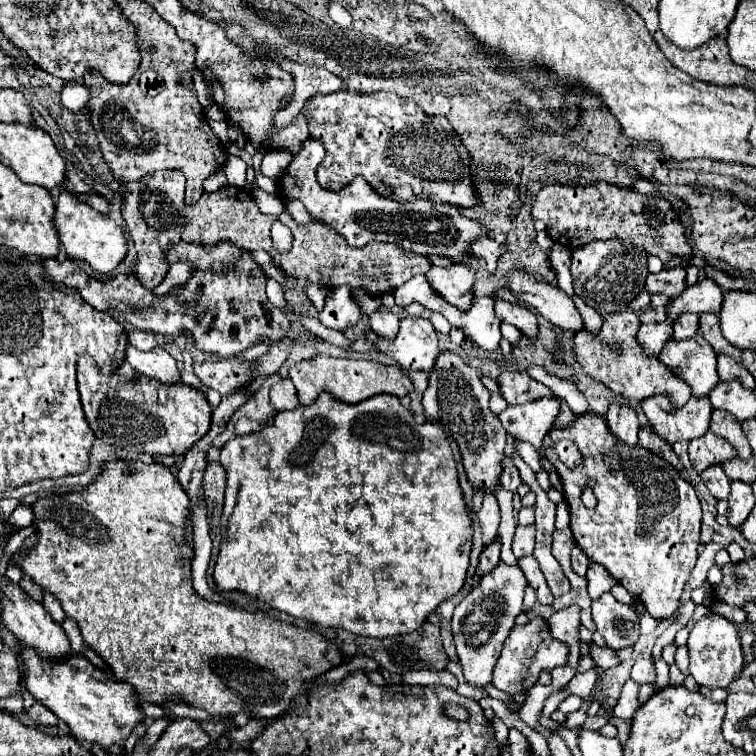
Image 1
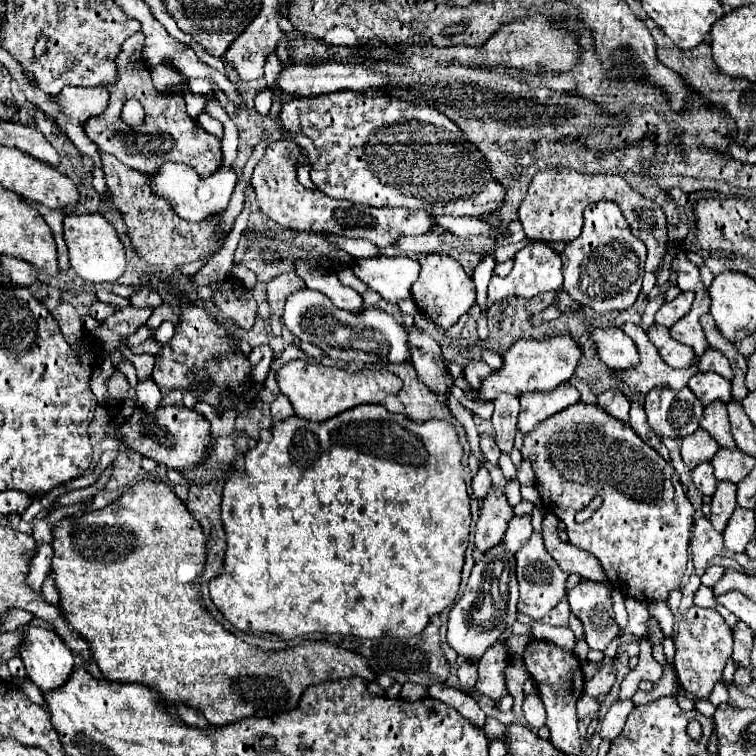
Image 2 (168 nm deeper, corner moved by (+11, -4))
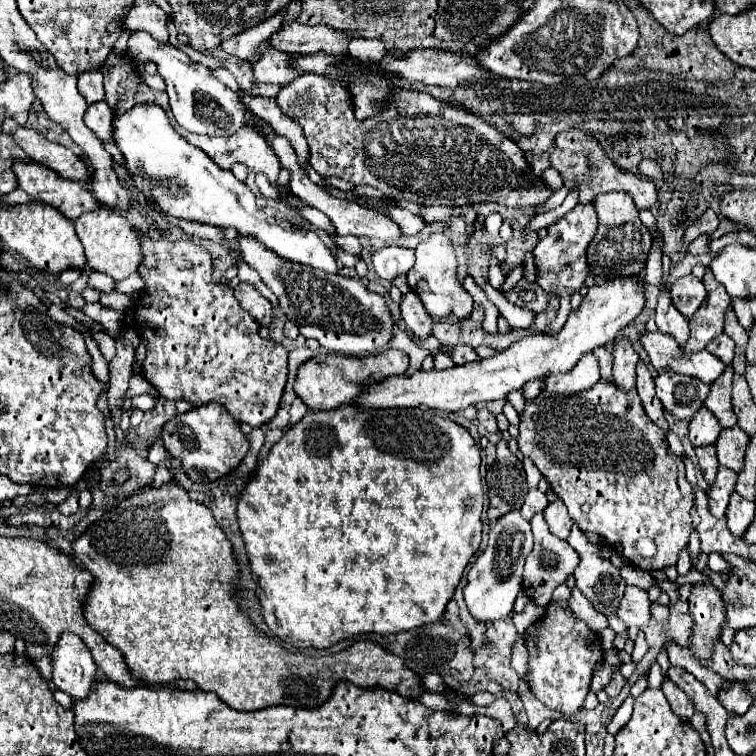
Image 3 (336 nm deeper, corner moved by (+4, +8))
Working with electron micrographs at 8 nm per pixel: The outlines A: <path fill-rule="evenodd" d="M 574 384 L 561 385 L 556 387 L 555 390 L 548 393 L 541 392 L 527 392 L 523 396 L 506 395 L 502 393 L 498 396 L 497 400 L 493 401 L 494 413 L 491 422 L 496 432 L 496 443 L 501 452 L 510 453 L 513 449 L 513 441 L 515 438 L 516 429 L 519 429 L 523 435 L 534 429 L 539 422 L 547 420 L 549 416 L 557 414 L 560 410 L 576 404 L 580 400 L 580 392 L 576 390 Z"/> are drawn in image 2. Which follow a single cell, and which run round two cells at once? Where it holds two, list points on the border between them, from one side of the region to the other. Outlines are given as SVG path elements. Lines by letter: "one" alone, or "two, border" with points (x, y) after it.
A: two, border (519, 397), (520, 406), (516, 423), (517, 428)

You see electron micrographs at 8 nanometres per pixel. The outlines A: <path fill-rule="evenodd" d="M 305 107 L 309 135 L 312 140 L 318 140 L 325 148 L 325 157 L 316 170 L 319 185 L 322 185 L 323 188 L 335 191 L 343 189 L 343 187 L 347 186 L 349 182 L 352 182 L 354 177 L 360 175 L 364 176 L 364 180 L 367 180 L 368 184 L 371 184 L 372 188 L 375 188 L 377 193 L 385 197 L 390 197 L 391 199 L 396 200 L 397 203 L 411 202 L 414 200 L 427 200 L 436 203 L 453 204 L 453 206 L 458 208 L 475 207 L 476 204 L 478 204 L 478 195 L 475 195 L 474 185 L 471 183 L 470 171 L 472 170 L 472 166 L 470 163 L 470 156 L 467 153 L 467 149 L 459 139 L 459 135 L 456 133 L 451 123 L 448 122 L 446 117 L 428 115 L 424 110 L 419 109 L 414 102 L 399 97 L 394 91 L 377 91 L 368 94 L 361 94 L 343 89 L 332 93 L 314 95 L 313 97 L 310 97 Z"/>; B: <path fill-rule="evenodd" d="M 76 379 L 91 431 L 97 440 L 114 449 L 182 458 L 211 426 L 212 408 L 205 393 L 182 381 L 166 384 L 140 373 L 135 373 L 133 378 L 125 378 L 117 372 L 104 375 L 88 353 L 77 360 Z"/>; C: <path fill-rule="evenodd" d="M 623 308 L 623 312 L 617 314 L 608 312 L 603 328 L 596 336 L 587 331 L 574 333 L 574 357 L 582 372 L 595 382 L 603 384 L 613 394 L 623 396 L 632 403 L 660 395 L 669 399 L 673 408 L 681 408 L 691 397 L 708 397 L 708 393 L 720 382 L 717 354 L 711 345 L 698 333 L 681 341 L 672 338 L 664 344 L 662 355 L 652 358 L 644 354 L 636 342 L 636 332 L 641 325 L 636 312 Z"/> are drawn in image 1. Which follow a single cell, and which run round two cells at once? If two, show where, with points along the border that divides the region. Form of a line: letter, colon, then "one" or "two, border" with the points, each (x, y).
A: one
B: one
C: two, border (657, 359), (688, 385), (692, 396)

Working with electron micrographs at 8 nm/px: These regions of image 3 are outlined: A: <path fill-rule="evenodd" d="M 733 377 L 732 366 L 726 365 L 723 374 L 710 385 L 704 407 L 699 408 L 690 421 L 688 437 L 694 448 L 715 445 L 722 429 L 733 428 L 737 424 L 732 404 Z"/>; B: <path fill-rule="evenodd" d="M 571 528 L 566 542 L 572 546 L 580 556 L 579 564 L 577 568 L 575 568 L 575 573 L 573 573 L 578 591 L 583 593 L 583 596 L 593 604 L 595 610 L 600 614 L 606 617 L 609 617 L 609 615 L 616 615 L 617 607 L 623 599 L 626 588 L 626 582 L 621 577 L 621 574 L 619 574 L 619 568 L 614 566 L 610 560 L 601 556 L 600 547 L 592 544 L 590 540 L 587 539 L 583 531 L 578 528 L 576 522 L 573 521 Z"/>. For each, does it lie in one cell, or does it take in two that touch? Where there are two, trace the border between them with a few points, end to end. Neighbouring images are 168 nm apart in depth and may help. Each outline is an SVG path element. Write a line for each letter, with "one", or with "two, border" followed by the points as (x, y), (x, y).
A: two, border (704, 407), (712, 413), (722, 428)
B: one

